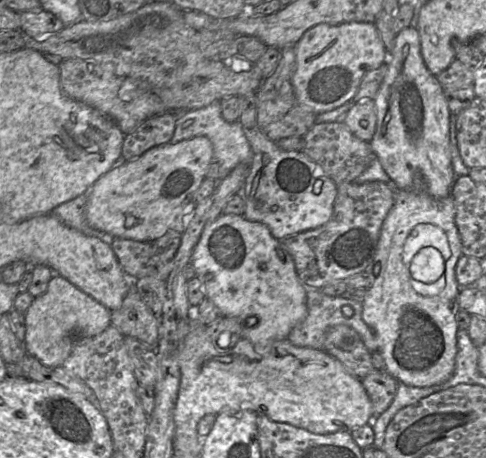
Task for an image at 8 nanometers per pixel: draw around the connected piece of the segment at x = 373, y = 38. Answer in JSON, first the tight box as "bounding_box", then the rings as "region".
{"bounding_box":[292,23,387,114],"region":[[[322,23],[307,30],[295,44],[292,86],[298,102],[314,114],[334,110],[352,100],[365,74],[387,60],[387,53],[374,23]]]}

